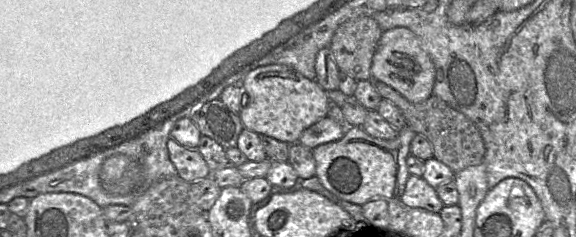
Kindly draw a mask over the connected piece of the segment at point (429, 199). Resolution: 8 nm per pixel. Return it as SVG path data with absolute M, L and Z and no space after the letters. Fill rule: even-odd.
M415 175L408 177L400 202L406 208L420 208L432 213L439 213L444 206L435 188Z

